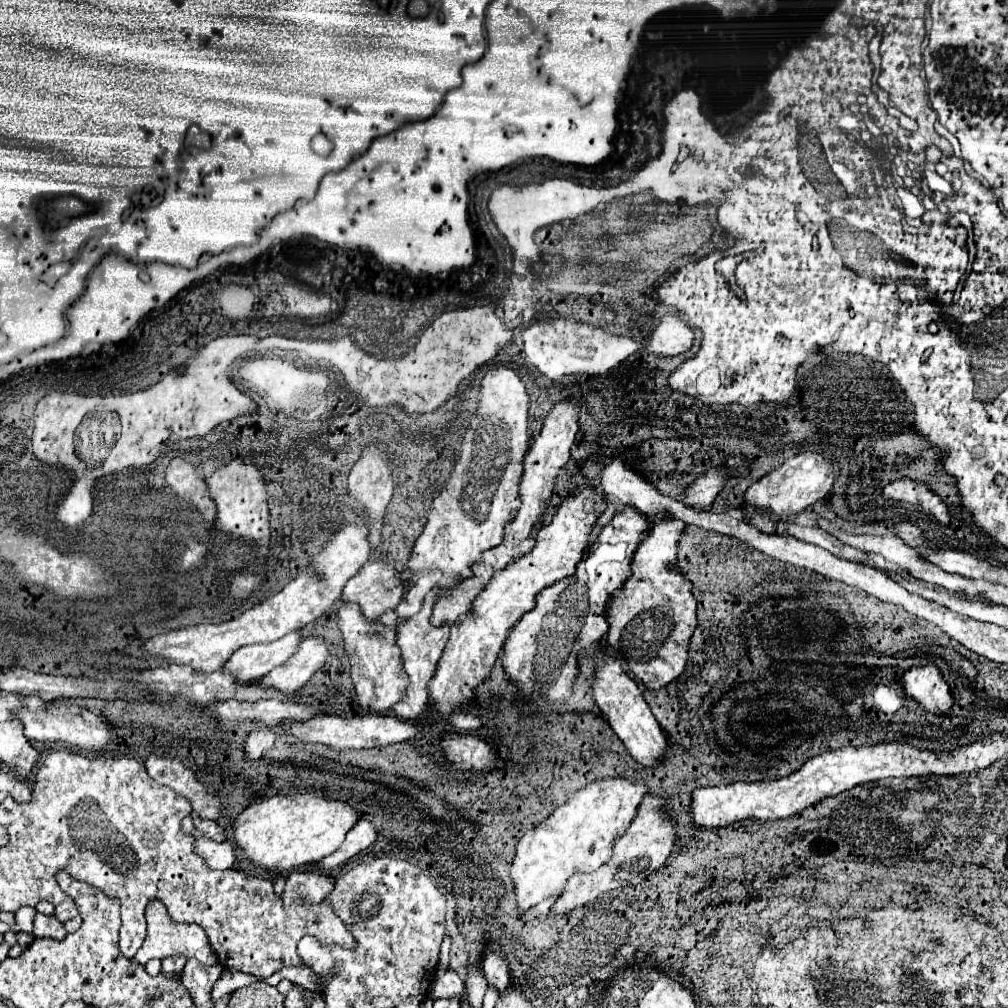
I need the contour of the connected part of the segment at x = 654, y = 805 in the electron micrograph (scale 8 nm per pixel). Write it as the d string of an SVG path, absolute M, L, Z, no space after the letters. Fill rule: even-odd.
M646 794L640 802L640 810L638 816L632 820L632 824L628 826L628 830L614 842L614 856L610 862L606 862L604 866L600 866L596 872L592 874L574 874L572 880L568 880L568 886L564 888L564 894L560 894L560 898L556 900L556 904L552 906L552 914L560 916L560 914L568 914L578 906L588 904L590 900L594 900L596 896L610 892L614 888L626 888L626 886L634 886L640 884L648 874L656 872L666 858L670 856L672 844L674 844L674 820L670 820L668 816L668 808L666 808L666 800L664 796L658 794Z

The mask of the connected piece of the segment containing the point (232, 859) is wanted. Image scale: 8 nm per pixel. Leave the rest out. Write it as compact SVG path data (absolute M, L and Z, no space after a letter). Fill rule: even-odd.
M200 838L194 844L196 844L196 852L206 860L210 868L228 870L228 868L234 868L238 860L236 850L230 842L214 842L210 838Z

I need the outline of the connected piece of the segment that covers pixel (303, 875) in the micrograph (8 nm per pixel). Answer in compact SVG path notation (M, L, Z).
M300 870L300 872L292 872L286 878L282 900L286 906L298 898L304 898L308 902L322 902L332 888L334 888L334 880L330 876L316 870Z

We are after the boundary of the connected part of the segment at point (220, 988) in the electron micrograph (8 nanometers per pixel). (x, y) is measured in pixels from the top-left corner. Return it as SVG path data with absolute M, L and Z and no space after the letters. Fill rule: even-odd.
M225 969L213 986L211 992L212 1000L216 1002L225 994L229 994L256 981L257 978L255 976L244 974L234 969Z

